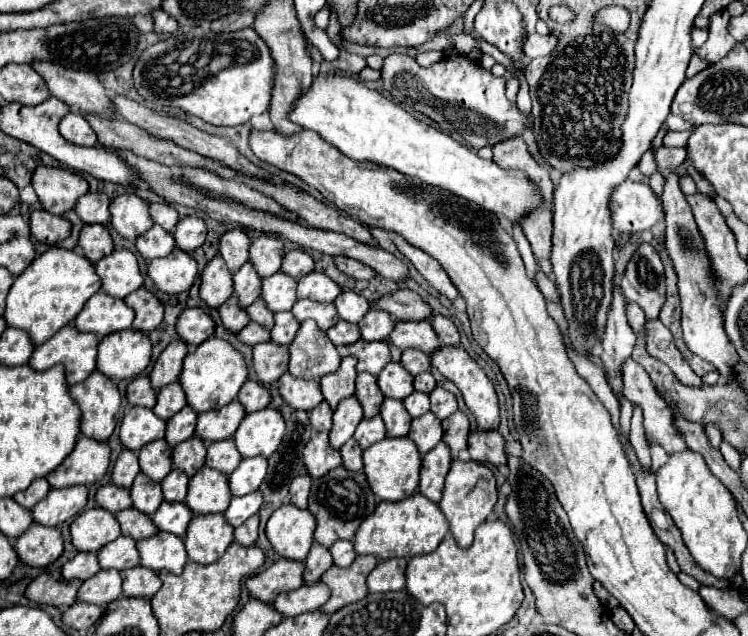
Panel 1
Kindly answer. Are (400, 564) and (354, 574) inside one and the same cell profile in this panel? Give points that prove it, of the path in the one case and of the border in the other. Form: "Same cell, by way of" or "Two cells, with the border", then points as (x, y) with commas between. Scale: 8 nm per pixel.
Two cells, with the border (368, 593), (368, 587), (366, 584), (367, 575), (369, 575), (369, 573), (373, 571), (373, 569), (377, 566), (377, 563), (379, 561)

